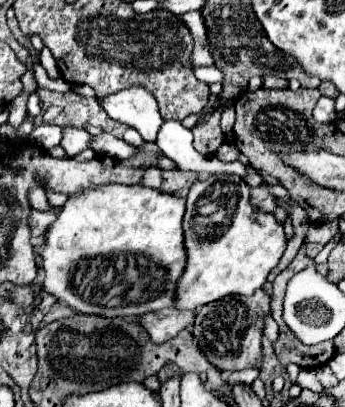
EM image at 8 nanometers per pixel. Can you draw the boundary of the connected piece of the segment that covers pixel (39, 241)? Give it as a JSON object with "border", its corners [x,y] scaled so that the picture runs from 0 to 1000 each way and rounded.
{"border":[[[93,516],[87,521],[81,555],[87,555],[87,580],[93,580],[93,604],[104,609],[104,619],[122,614],[122,604],[128,604],[128,570],[157,545],[157,536],[162,536],[162,526],[151,516],[133,516],[133,521]]]}

